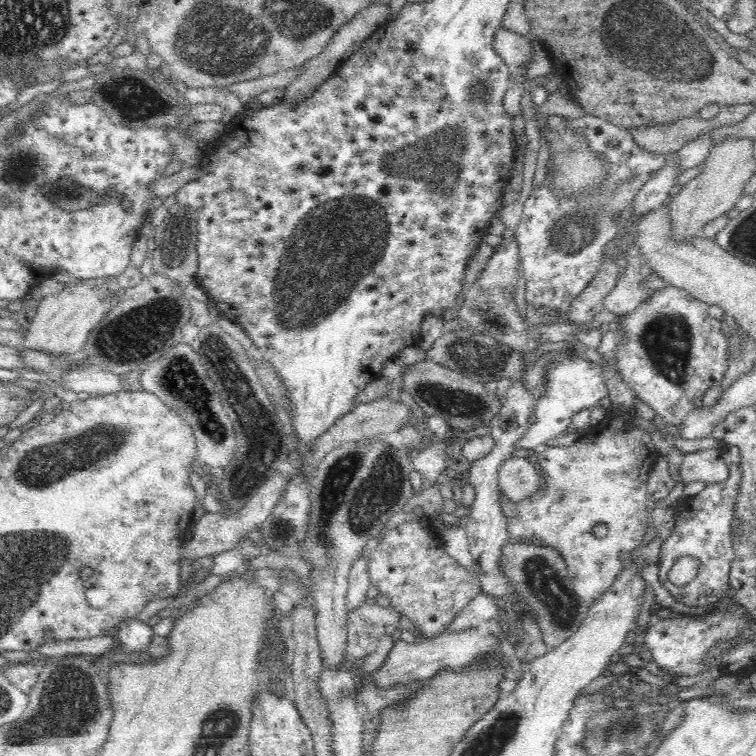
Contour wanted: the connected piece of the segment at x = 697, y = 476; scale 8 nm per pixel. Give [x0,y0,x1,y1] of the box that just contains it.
[679,447,730,484]

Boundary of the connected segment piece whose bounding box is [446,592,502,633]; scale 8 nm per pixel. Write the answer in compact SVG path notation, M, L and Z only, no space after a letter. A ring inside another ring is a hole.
M485 594L475 596L463 610L460 610L454 618L452 624L448 624L446 632L462 632L462 630L470 630L479 626L481 622L490 621L491 619L499 619L500 609L498 597Z

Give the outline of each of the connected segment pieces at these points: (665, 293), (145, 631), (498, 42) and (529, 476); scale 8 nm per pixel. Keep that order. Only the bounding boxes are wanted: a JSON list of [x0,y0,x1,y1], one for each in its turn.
[[608,284,733,427],[118,617,154,652],[493,26,534,71],[498,458,542,504]]

